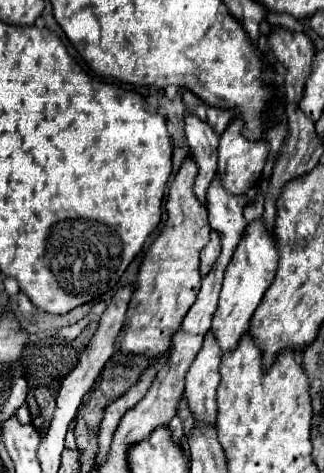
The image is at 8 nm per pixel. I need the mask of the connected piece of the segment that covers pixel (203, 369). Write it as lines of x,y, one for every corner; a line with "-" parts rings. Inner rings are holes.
208,333
200,353
186,373
184,399
194,415
196,425
214,425
216,423
216,387
220,383
220,365
222,353
216,339

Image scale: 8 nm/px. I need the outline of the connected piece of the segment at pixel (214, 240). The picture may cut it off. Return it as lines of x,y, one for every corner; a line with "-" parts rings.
218,231
210,233
210,243
202,249
200,253
200,273
202,277
210,271
210,267
214,265
214,261
218,259
218,251
220,251
220,239
218,239

